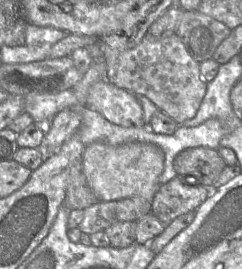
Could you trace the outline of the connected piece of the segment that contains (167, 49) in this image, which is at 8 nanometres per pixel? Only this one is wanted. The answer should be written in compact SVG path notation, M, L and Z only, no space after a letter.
M146 33L137 46L128 50L114 49L101 42L97 37L68 34L51 47L48 59L70 56L74 50L87 48L94 43L99 43L104 55L105 79L108 82L134 95L146 96L159 110L178 124L182 124L196 115L206 94L207 83L201 77L200 63L191 57L176 34L165 38L155 38Z

